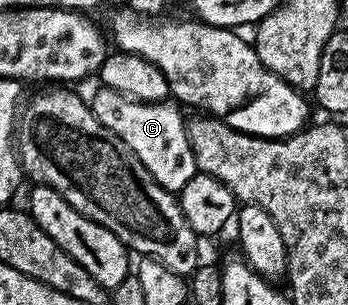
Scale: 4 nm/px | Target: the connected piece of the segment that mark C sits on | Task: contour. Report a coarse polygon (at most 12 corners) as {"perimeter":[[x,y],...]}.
{"perimeter":[[101,88],[99,124],[164,190],[199,173],[172,101]]}

